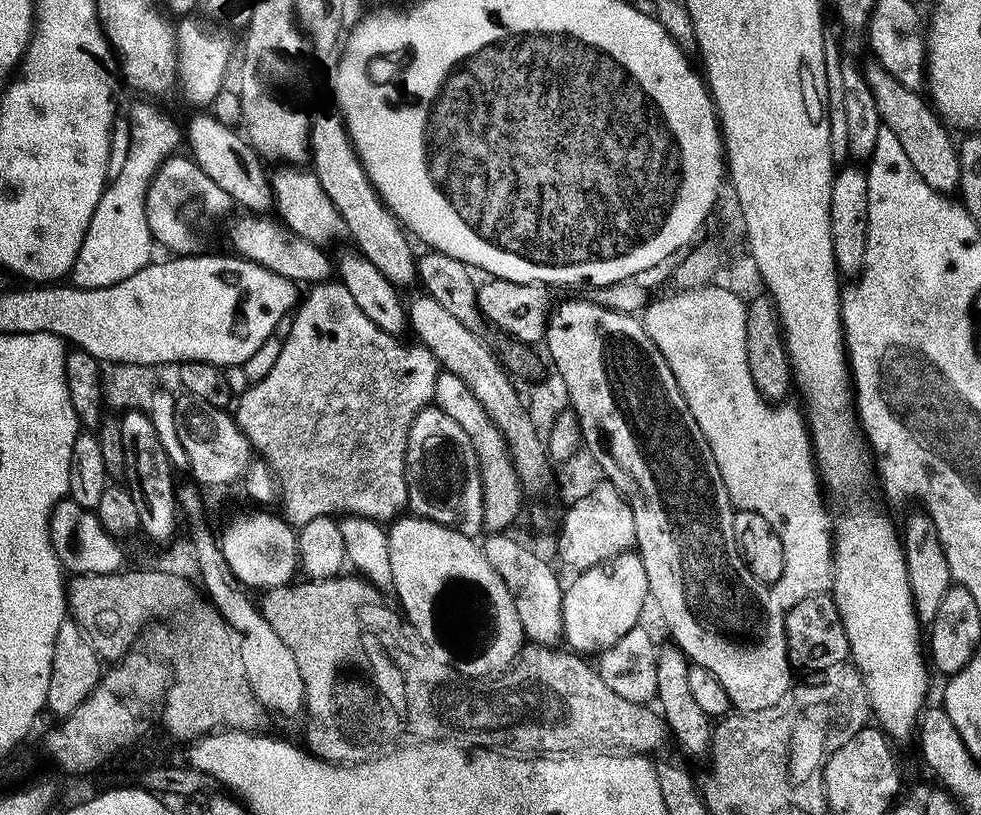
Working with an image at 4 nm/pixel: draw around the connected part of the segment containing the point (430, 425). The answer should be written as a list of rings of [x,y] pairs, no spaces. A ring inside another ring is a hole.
[[[437,406],[423,408],[412,427],[408,453],[406,454],[406,486],[408,487],[408,508],[413,517],[429,520],[447,528],[461,532],[463,536],[479,537],[479,532],[486,528],[485,521],[480,521],[480,511],[485,511],[485,490],[479,456],[475,452],[474,442],[462,426],[449,414]]]

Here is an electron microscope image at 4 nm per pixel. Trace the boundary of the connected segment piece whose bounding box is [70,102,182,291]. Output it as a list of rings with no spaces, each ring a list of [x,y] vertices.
[[[140,102],[132,112],[132,149],[128,152],[128,161],[120,173],[115,173],[114,182],[109,183],[104,191],[102,202],[98,202],[98,210],[90,222],[90,230],[86,234],[86,242],[82,242],[80,259],[77,260],[70,280],[75,287],[96,291],[99,288],[118,286],[138,274],[143,268],[153,263],[152,248],[154,241],[152,231],[148,225],[148,191],[152,185],[156,171],[164,165],[164,161],[177,155],[179,144],[182,144],[182,128],[172,120],[167,120],[156,108],[151,108],[151,103]]]

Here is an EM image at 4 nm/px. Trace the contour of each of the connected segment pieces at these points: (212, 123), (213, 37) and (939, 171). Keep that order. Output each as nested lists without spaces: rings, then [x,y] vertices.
[[[196,114],[196,117],[186,124],[186,144],[192,147],[191,159],[203,172],[222,188],[236,206],[252,214],[264,214],[273,207],[272,181],[269,173],[264,173],[265,163],[251,143],[239,131],[227,128],[220,120],[208,116],[212,114]]]
[[[189,15],[175,25],[176,74],[179,91],[184,91],[185,98],[196,110],[208,110],[228,80],[228,67],[232,64],[232,36],[226,29],[198,17]]]
[[[876,62],[867,65],[866,75],[870,90],[874,90],[874,98],[878,102],[880,119],[887,131],[892,132],[902,142],[902,150],[906,150],[906,158],[918,170],[918,174],[929,186],[941,194],[955,193],[960,187],[960,152],[952,141],[953,133],[946,127],[945,121],[920,98],[917,91],[902,86],[886,69]]]

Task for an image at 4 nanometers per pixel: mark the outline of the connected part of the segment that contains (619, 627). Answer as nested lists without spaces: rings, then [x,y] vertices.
[[[638,554],[617,556],[606,564],[579,573],[576,581],[564,589],[562,622],[564,623],[563,643],[573,653],[585,658],[596,658],[609,652],[626,634],[630,634],[641,623],[644,603],[649,603],[646,568]]]

